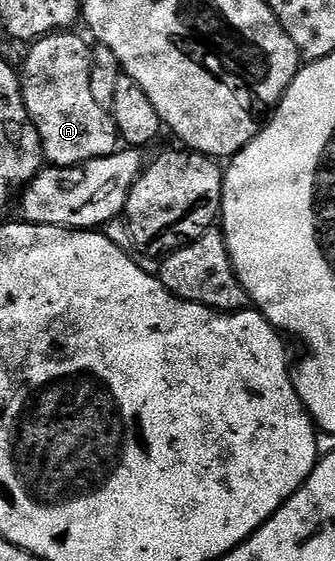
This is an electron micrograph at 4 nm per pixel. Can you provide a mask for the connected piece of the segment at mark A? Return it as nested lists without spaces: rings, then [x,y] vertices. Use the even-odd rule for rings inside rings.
[[[54,32],[48,34],[45,38],[38,38],[36,42],[28,47],[29,55],[25,58],[25,70],[21,74],[21,91],[23,92],[23,100],[27,104],[27,112],[31,116],[31,120],[35,124],[35,128],[41,137],[43,144],[43,152],[45,153],[45,161],[49,166],[82,166],[84,162],[91,160],[99,160],[117,153],[119,149],[119,135],[117,126],[113,123],[112,113],[103,108],[99,108],[99,104],[95,104],[94,98],[91,96],[91,64],[93,63],[93,51],[90,43],[85,43],[79,35],[73,34],[77,32]]]

